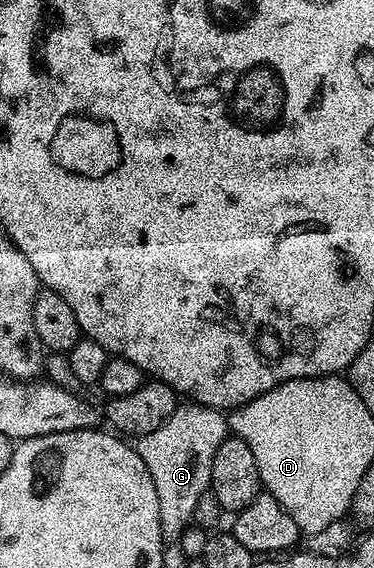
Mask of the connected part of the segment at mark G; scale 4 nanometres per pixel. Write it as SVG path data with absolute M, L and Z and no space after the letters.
M196 401L186 404L177 406L155 433L140 436L135 443L143 465L147 465L147 473L151 473L151 481L155 481L155 493L159 493L161 537L166 541L180 540L193 523L195 505L209 491L215 449L227 437L227 419L218 408L204 407Z

